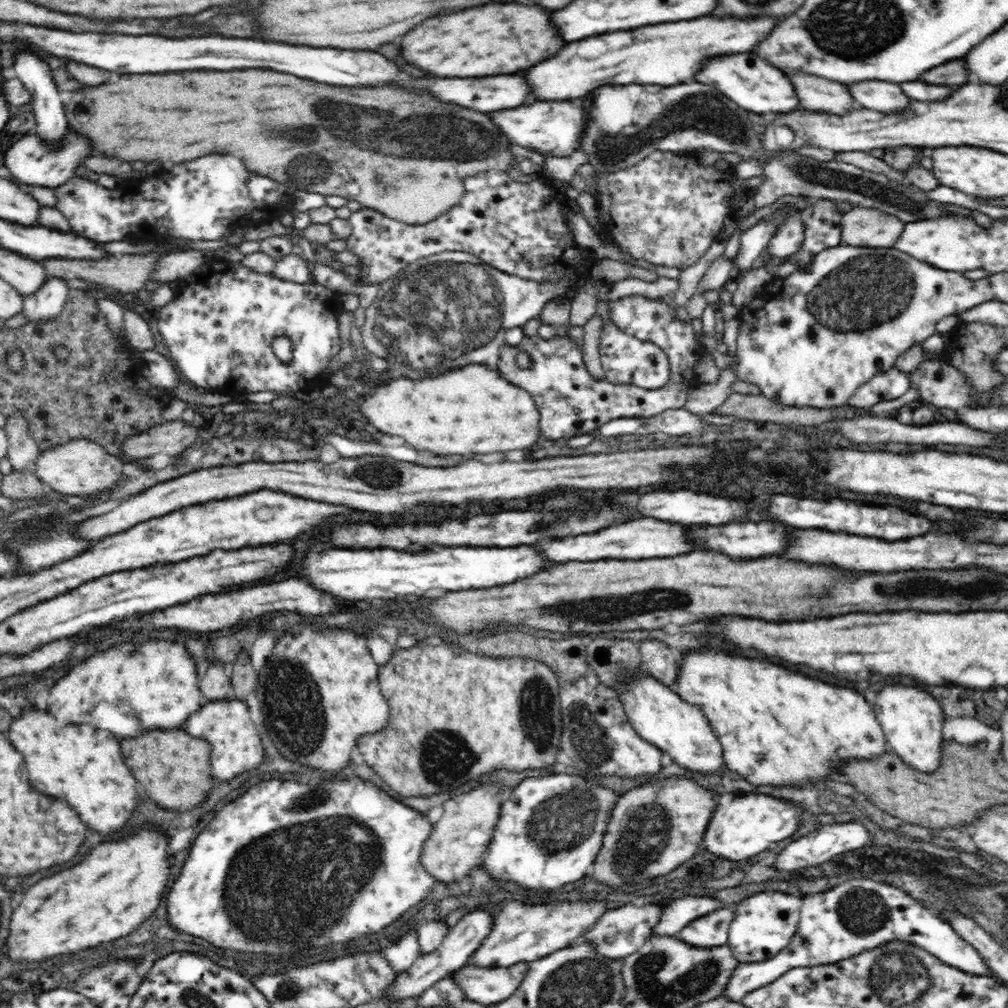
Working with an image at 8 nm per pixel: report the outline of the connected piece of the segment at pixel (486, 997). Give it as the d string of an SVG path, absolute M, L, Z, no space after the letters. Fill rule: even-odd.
M518 962L508 968L464 965L451 973L468 1000L484 1006L498 1004L517 991L529 962Z

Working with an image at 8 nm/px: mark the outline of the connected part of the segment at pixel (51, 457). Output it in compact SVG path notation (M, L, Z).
M79 438L41 452L32 469L57 495L90 496L98 493L102 495L114 488L118 478L122 476L123 461L118 453L104 451L103 446L98 446L98 442Z

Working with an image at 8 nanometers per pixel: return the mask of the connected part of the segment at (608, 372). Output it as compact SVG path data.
M597 300L596 315L603 319L602 336L599 339L600 360L605 380L610 384L632 384L648 390L662 388L669 382L670 361L666 353L651 342L644 342L622 332L610 320L609 306L612 300Z

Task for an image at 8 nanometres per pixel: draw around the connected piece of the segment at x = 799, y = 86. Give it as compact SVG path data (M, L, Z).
M786 72L803 110L843 115L858 108L846 86L802 72Z

